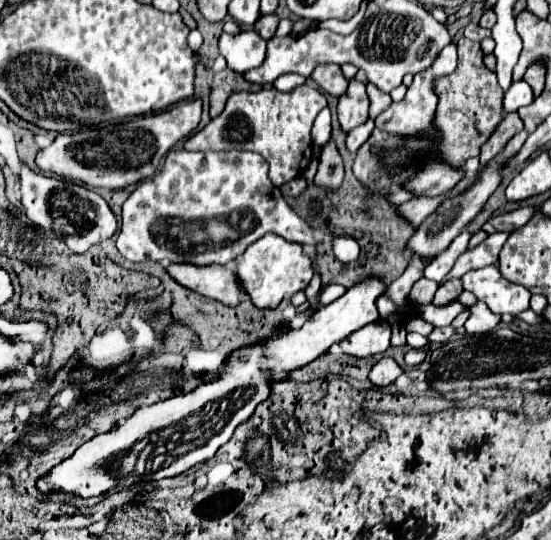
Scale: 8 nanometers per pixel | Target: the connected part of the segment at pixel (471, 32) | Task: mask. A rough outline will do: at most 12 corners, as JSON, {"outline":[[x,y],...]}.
{"outline":[[471,22],[464,28],[464,36],[481,42],[491,31]]}

